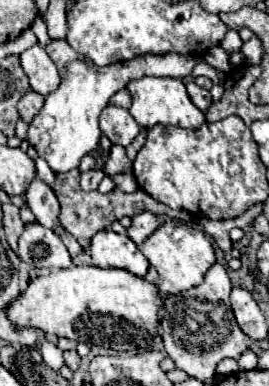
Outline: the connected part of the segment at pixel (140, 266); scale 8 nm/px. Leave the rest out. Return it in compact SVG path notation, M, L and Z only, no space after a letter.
M112 229L98 231L90 245L92 265L108 269L126 269L136 277L144 277L148 271L148 261L128 235L118 235Z

